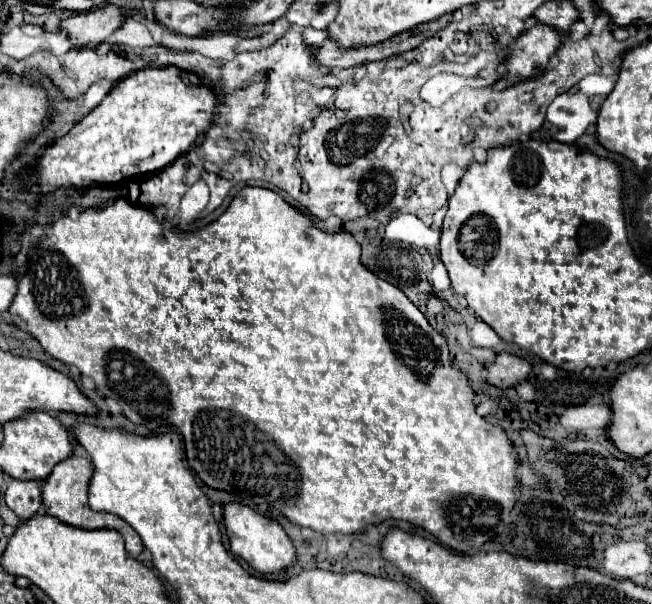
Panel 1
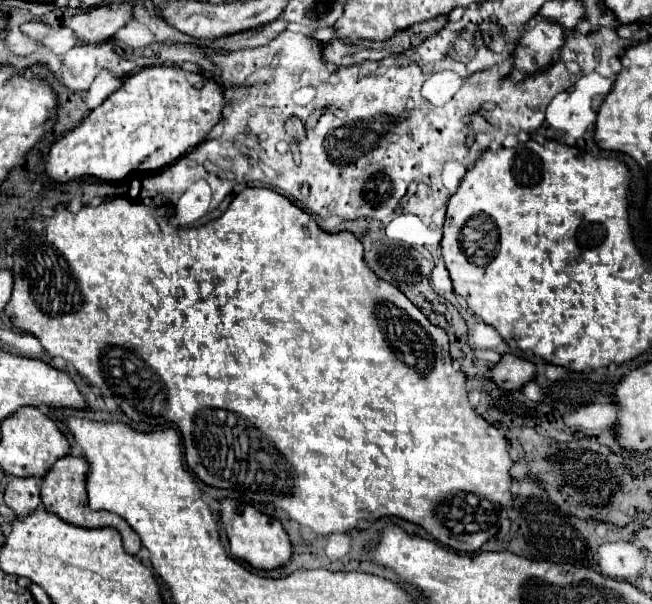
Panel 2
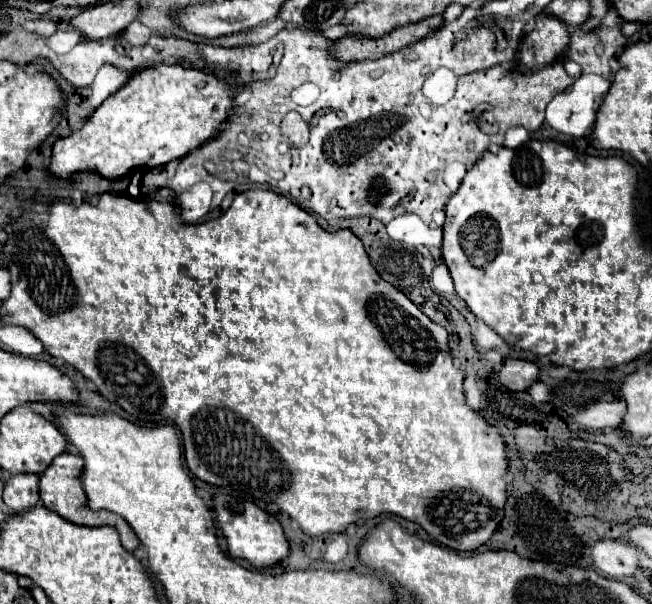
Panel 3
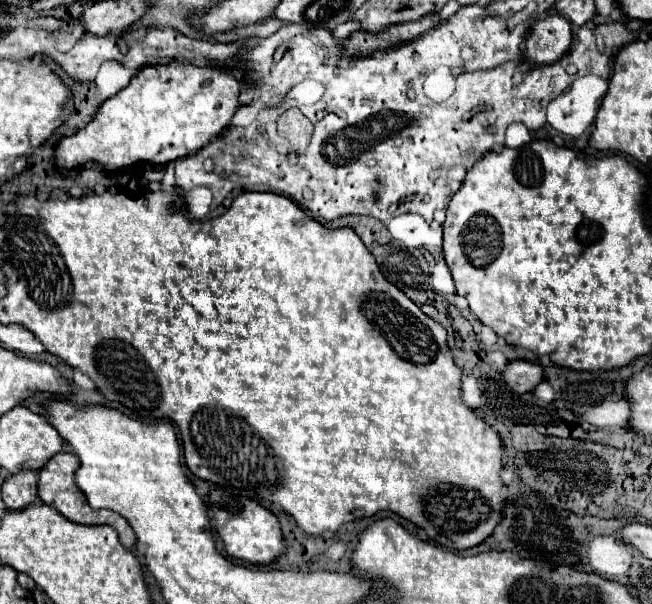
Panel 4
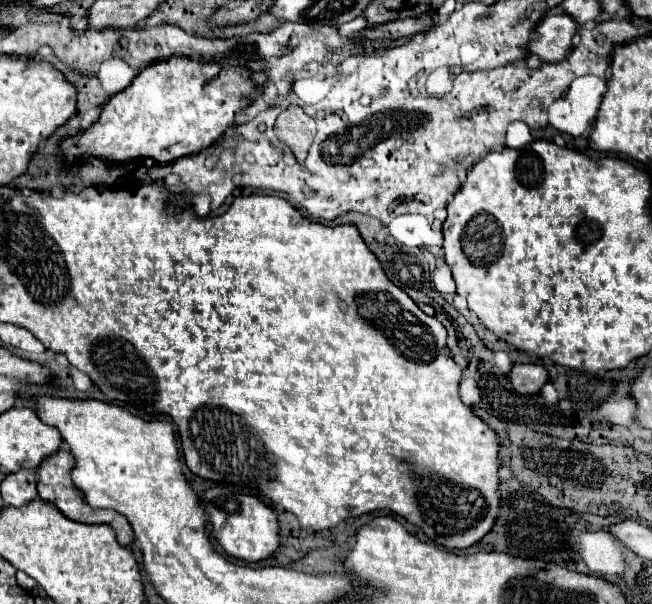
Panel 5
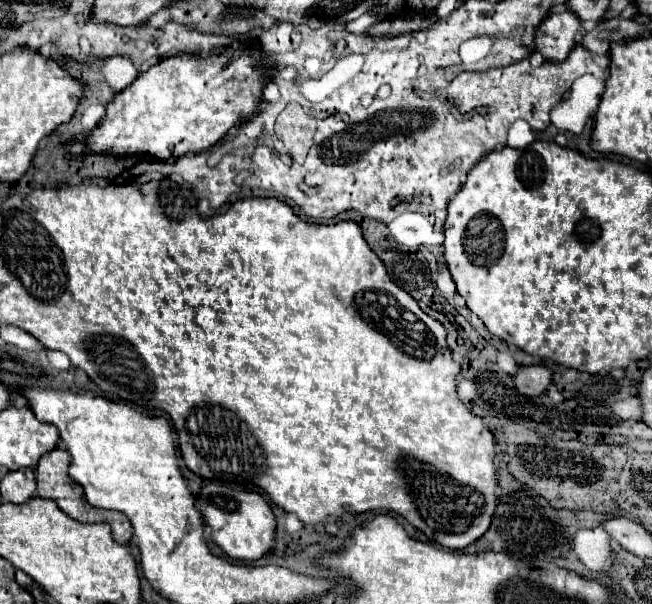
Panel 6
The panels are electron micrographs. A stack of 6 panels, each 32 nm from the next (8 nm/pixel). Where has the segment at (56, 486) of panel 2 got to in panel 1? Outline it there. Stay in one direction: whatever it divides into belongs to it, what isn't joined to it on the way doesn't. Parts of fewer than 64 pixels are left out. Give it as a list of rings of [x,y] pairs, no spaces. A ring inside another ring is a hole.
[[[68,456],[60,464],[56,464],[52,474],[42,482],[42,504],[44,504],[46,512],[50,516],[56,516],[58,520],[70,524],[70,526],[88,528],[88,530],[96,530],[96,528],[114,528],[114,530],[118,530],[122,534],[124,542],[126,542],[126,550],[136,558],[144,548],[140,536],[124,520],[120,520],[118,516],[90,510],[90,506],[88,506],[88,482],[90,482],[90,476],[92,476],[92,464],[86,458]]]

